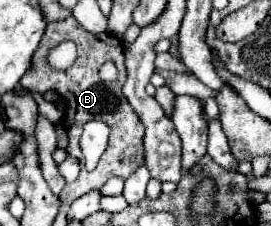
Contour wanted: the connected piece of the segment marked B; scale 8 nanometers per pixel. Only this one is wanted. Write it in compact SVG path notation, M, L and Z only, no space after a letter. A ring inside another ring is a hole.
M69 16L65 20L59 20L59 22L51 22L47 26L43 42L39 44L39 52L35 52L31 68L21 78L21 86L31 90L31 92L43 92L47 88L53 88L53 90L59 92L59 96L65 102L63 126L65 126L67 134L81 134L81 126L91 122L91 120L101 120L101 122L109 124L109 128L111 128L109 146L103 152L97 168L93 172L81 172L79 178L73 184L67 184L65 190L59 194L59 198L65 206L69 206L73 200L87 194L89 190L99 190L113 176L119 176L119 178L127 180L139 166L143 166L143 122L139 120L139 116L135 114L135 110L131 108L131 104L127 102L127 98L121 92L123 78L125 78L125 66L123 66L123 44L121 44L121 40L117 40L109 32L91 34L73 16ZM65 40L75 42L77 60L67 70L51 68L47 64L47 56L57 44L61 44ZM107 60L111 60L117 66L119 78L115 82L103 82L101 76L99 76L99 68Z

